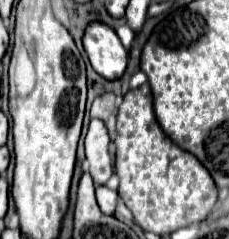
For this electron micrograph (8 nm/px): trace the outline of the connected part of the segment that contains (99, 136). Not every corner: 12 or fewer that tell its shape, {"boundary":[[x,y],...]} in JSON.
{"boundary":[[91,120],[85,156],[93,182],[111,178],[109,134],[101,120]]}

